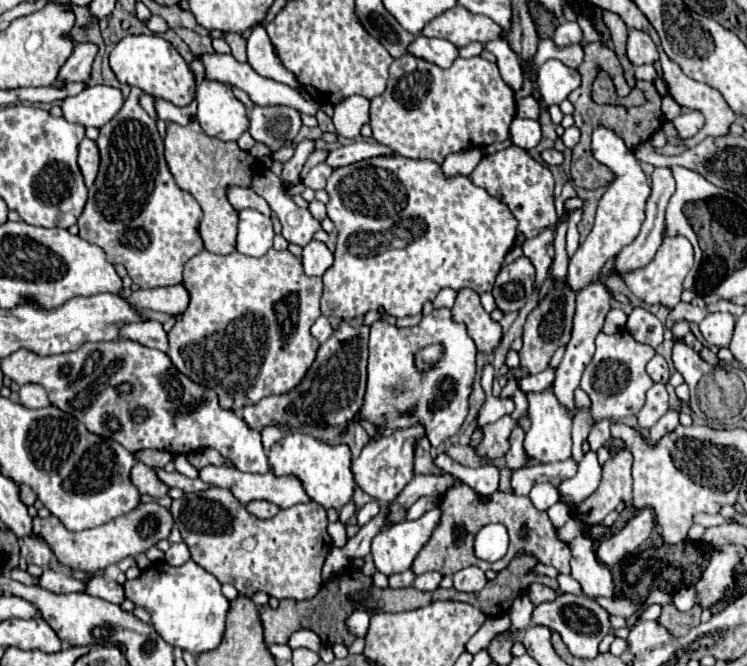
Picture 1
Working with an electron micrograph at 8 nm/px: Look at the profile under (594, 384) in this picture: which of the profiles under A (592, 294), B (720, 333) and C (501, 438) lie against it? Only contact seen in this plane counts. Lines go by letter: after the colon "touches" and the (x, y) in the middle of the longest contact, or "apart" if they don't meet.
A: touches (591, 358)
B: apart
C: apart

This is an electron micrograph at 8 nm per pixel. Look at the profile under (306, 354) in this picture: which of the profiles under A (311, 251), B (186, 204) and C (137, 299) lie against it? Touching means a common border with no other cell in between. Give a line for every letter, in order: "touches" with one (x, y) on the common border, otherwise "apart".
A: touches (308, 274)
B: touches (188, 260)
C: touches (188, 300)

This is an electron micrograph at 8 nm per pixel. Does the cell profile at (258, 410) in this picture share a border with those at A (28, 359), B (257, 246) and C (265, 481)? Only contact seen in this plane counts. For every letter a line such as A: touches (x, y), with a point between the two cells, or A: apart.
A: touches (249, 426)
B: apart
C: apart

